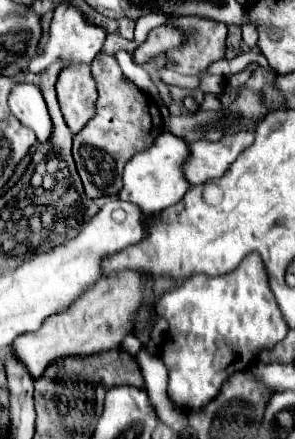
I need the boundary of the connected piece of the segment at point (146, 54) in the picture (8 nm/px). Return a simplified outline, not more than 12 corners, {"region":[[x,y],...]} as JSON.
{"region":[[169,26],[153,28],[135,52],[137,64],[179,46],[183,36]]}

